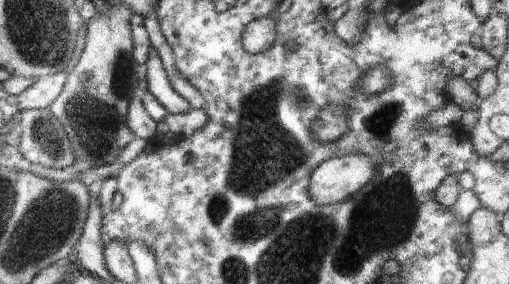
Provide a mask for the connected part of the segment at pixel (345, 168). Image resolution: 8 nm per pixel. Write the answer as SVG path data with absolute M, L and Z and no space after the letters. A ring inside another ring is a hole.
M364 154L327 159L311 173L308 193L320 205L347 200L372 179L376 170L376 160Z

